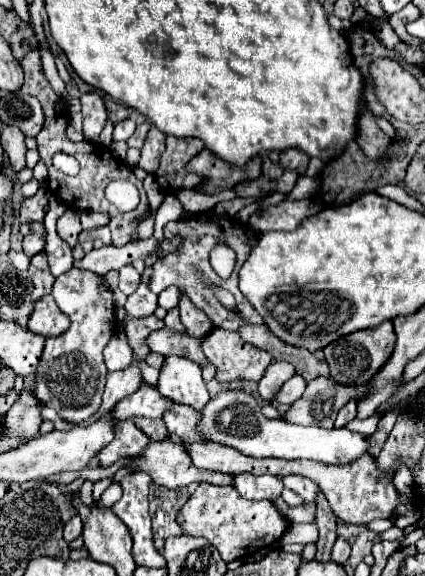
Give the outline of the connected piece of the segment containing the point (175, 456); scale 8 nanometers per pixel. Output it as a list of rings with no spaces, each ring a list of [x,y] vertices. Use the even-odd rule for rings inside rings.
[[[169,438],[161,442],[151,440],[151,446],[129,462],[129,468],[147,472],[155,484],[165,488],[181,488],[191,482],[209,482],[219,486],[231,484],[231,474],[195,468],[187,450],[183,450],[183,444],[175,444]]]

